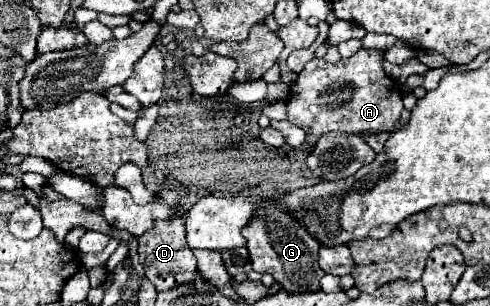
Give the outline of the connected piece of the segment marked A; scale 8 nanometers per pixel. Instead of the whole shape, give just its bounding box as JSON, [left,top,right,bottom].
[289,49,403,137]

